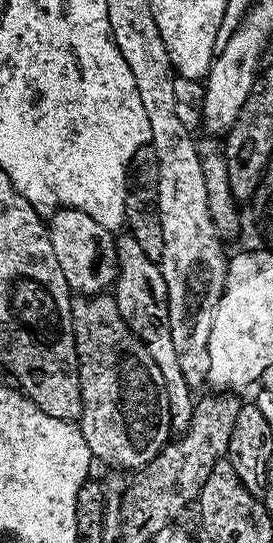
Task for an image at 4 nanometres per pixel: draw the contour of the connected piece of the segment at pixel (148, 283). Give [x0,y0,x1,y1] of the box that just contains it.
[116,234,194,434]

